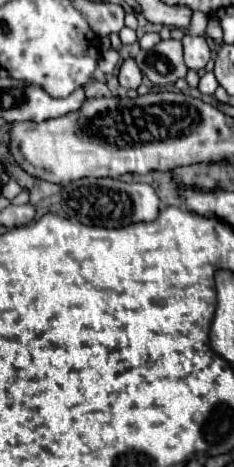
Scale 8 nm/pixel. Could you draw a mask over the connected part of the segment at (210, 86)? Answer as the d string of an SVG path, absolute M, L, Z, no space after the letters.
M206 72L202 78L200 78L200 86L198 86L198 90L202 92L202 94L214 94L216 92L216 88L218 88L218 82L216 82L216 78L214 78L214 74L212 72Z

